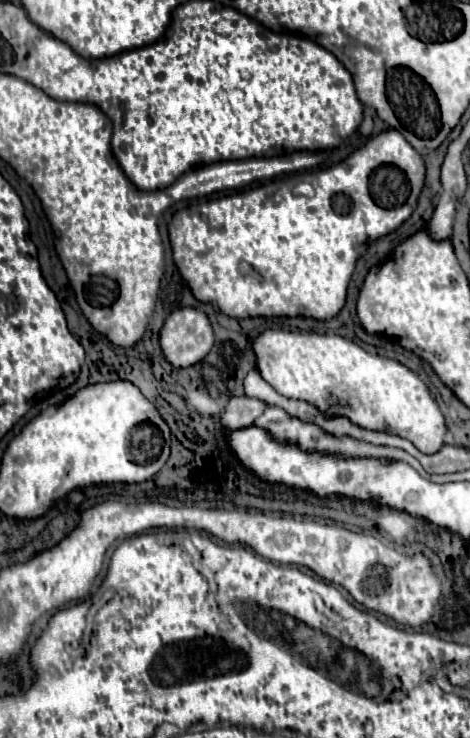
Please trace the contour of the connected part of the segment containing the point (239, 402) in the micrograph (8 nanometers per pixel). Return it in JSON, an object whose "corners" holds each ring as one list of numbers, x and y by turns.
{"corners":[[231,398,229,404,225,406,225,412,221,414,221,424,227,430,241,430,255,426,255,420,265,412,267,404,257,400,257,398]]}

